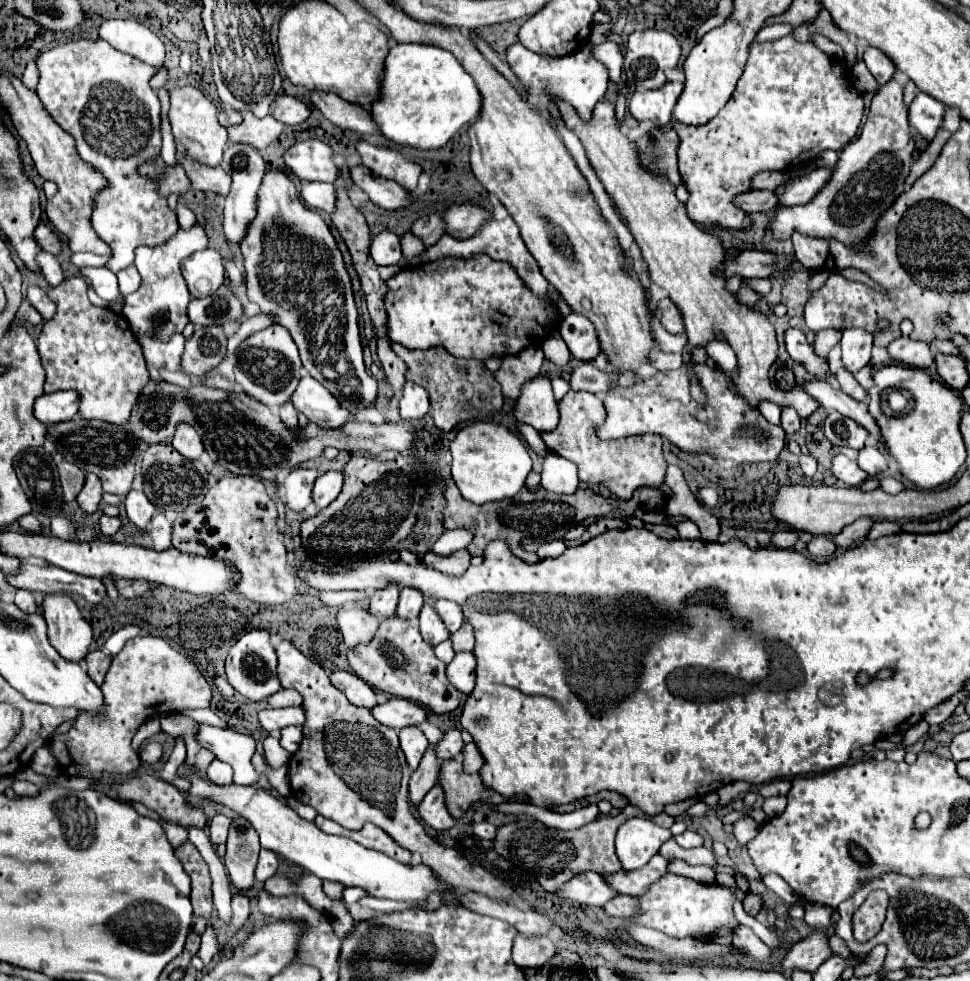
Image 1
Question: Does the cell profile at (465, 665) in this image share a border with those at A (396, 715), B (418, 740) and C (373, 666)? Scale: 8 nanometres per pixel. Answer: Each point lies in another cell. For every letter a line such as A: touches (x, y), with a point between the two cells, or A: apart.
A: apart
B: apart
C: touches (451, 682)

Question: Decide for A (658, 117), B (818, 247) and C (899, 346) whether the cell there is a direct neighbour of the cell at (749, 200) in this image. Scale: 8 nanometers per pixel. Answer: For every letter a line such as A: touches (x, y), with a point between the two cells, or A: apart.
A: apart
B: apart
C: apart

